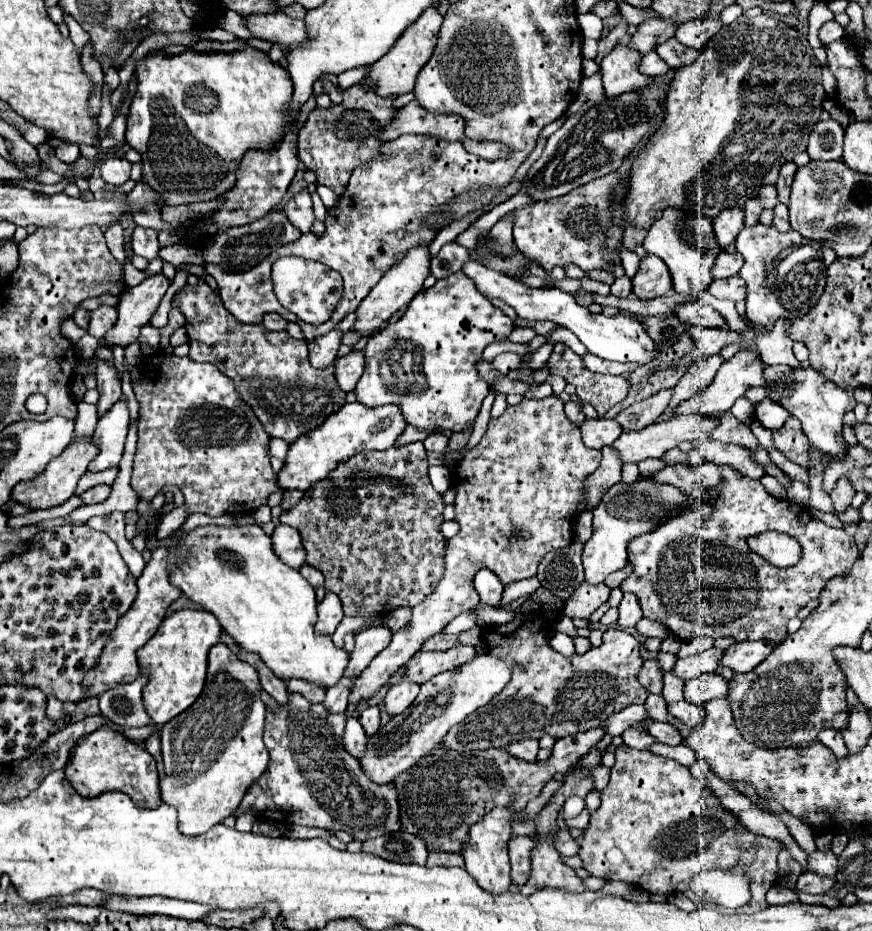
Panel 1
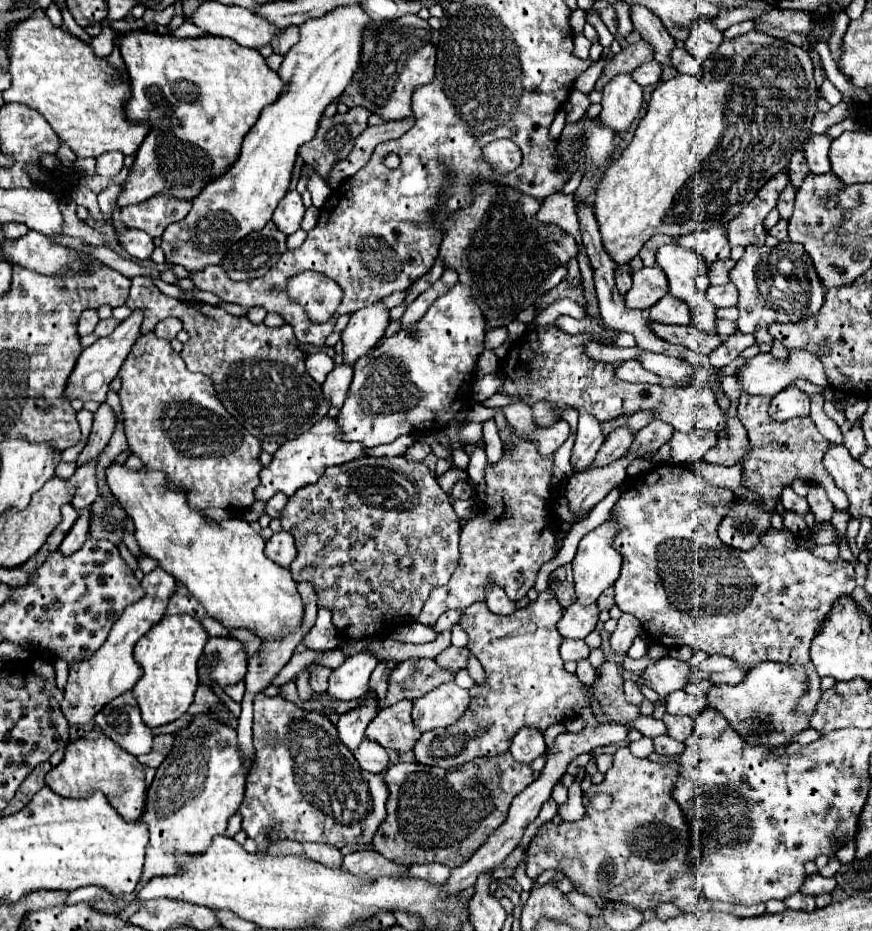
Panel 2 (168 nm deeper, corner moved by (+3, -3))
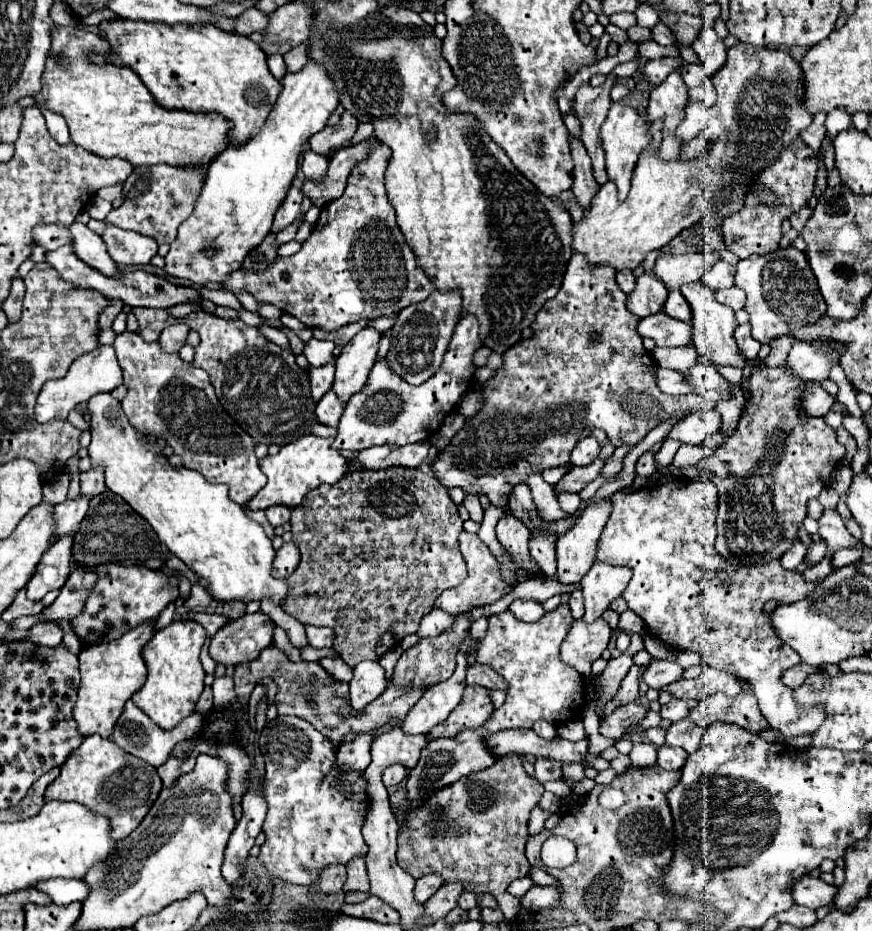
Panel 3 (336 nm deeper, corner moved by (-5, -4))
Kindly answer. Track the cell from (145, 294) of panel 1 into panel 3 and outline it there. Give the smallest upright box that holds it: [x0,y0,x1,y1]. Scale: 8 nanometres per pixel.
[34,346,122,424]

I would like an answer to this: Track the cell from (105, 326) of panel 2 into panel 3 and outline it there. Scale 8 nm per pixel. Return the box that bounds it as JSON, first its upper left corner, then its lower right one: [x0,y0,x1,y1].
[114,332,266,506]

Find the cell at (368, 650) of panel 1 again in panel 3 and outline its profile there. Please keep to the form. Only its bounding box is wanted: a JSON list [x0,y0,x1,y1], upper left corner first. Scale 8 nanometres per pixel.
[350,662,388,712]

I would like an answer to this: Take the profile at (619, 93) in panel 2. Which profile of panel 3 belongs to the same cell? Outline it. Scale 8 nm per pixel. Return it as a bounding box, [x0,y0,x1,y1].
[600,102,650,200]

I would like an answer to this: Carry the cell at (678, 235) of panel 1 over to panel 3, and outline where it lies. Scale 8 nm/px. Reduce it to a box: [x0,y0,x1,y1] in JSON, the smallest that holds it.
[680,282,748,370]

